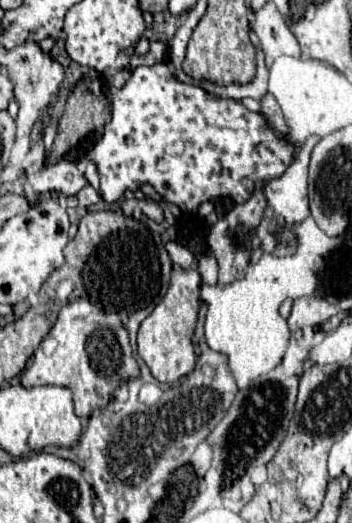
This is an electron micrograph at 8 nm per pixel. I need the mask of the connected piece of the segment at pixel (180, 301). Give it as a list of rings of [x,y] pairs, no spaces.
[[[178,265],[172,267],[172,277],[168,283],[168,293],[164,301],[156,305],[156,309],[140,323],[138,327],[138,355],[144,359],[152,375],[162,383],[174,383],[180,377],[188,375],[194,369],[196,353],[194,353],[194,327],[198,321],[200,309],[200,275],[196,269],[182,269]]]

